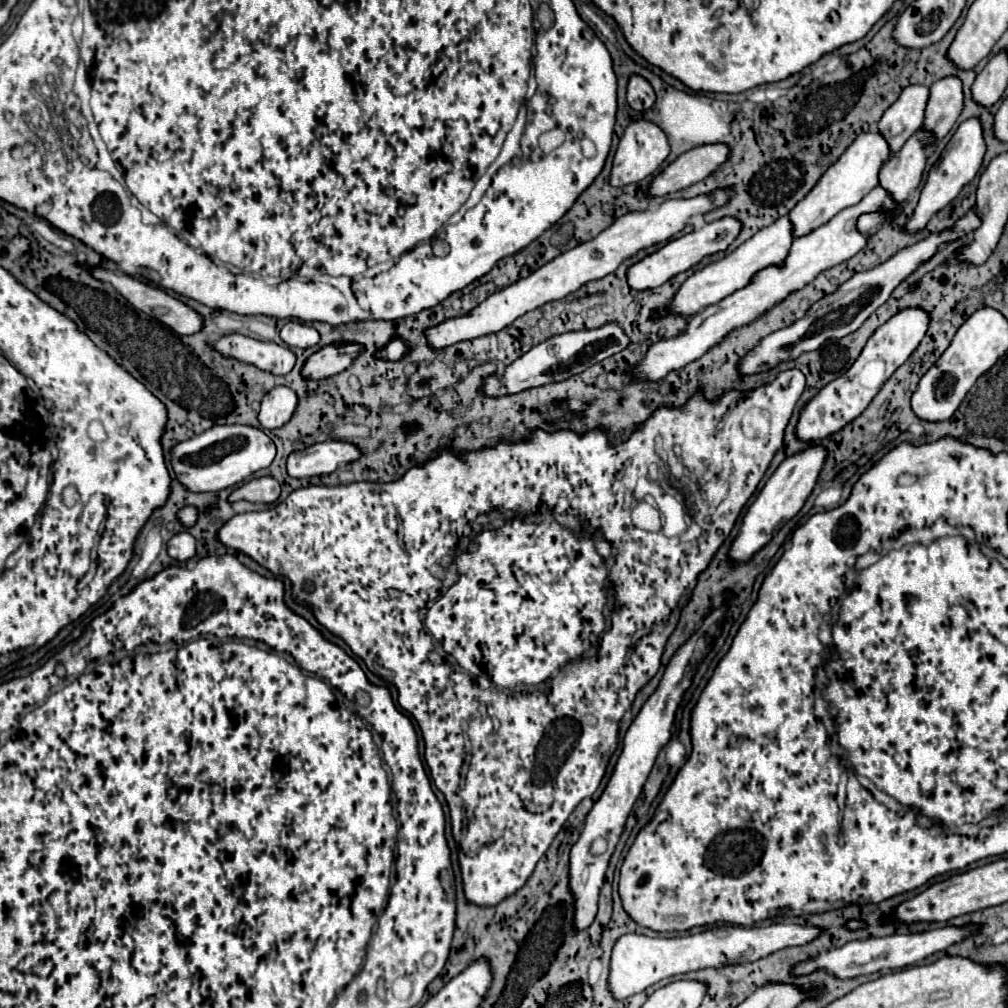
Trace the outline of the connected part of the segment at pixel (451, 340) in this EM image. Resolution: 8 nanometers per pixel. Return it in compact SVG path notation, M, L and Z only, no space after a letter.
M721 188L715 190L713 196L697 196L697 198L683 198L683 200L665 200L657 210L645 210L645 212L629 212L621 218L617 218L607 230L603 230L597 238L567 250L563 254L559 254L557 258L553 258L551 262L547 262L545 266L541 266L539 270L535 270L529 278L523 278L495 294L491 294L485 302L481 302L477 308L473 308L467 316L461 318L451 318L441 322L435 328L429 328L425 332L431 348L447 348L451 344L457 344L461 340L471 340L477 336L485 336L491 332L499 332L503 328L507 328L509 324L513 324L515 318L523 316L529 310L535 310L551 300L559 300L565 298L567 294L579 290L583 284L591 282L591 280L599 280L611 272L617 270L617 266L637 254L643 248L649 248L657 242L667 242L671 236L675 236L677 232L683 230L685 222L695 216L695 214L705 214L717 206L723 206L729 202L731 190Z

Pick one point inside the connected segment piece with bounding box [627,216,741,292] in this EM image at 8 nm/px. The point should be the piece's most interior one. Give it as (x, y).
(678, 255)

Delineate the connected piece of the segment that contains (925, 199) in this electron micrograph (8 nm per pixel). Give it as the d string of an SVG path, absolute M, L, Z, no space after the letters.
M969 118L957 128L953 138L947 142L937 166L933 166L929 170L925 186L923 186L921 196L919 196L919 202L915 206L915 212L905 222L905 228L909 228L909 232L923 230L929 224L931 216L937 214L939 210L943 210L961 192L961 188L975 178L975 174L979 172L979 168L983 164L983 154L985 154L985 142L983 142L983 132L981 132L979 118Z

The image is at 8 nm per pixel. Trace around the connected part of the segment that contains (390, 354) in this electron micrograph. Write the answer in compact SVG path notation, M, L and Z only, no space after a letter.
M399 338L391 340L385 348L379 350L379 356L385 358L385 360L401 360L405 354L407 354L407 346L405 346L405 342L399 340Z

